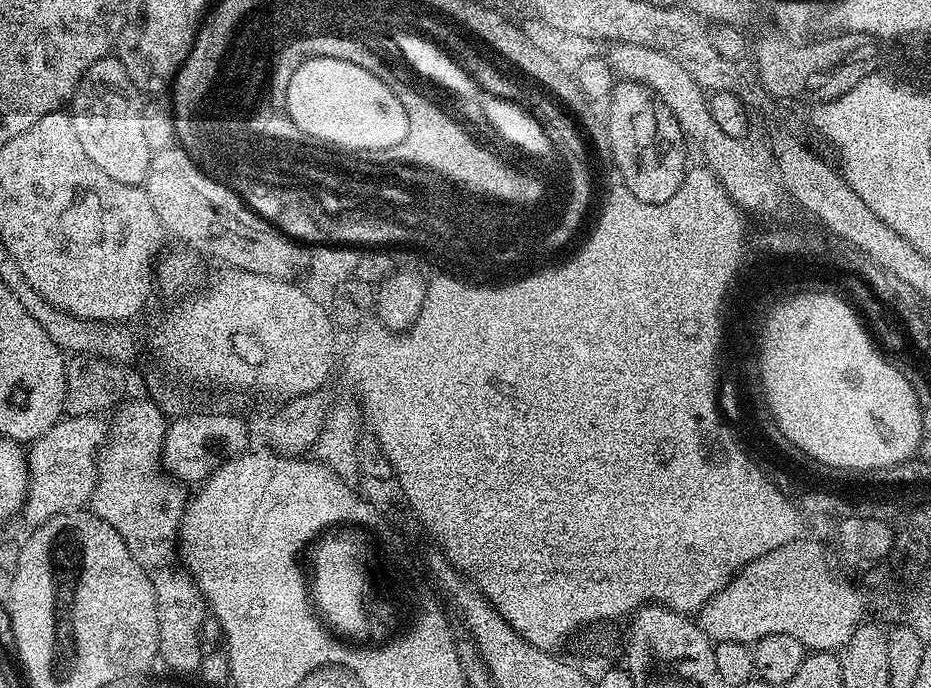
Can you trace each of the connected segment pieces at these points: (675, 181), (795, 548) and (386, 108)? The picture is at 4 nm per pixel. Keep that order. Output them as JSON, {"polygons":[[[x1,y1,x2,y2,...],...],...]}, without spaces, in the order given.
{"polygons":[[[624,79,624,87,617,88,612,103,612,141,616,148,617,159,614,168,620,171,623,187,628,188,634,198,644,204,663,204,666,198,673,197,673,189,685,182,684,144,686,137,680,131,678,122,671,110,648,89,636,80]],[[800,543,783,544,781,548,775,548,745,564,733,575,731,582,718,594,714,594,709,604,704,605,698,616,700,631,716,644,738,642,752,646,770,634,790,634,812,652,835,653,844,647,856,631,852,624,858,616,858,600,852,590,836,576,836,567,829,560,823,543]],[[328,57,304,58,299,65,293,67,286,94,287,114,301,128,302,132,316,132,316,136,328,136,328,140,336,140,343,146,348,144,400,144,400,136,404,136,404,108,392,100,392,92,378,83,378,75,371,72,371,67,353,63,329,60]]]}

